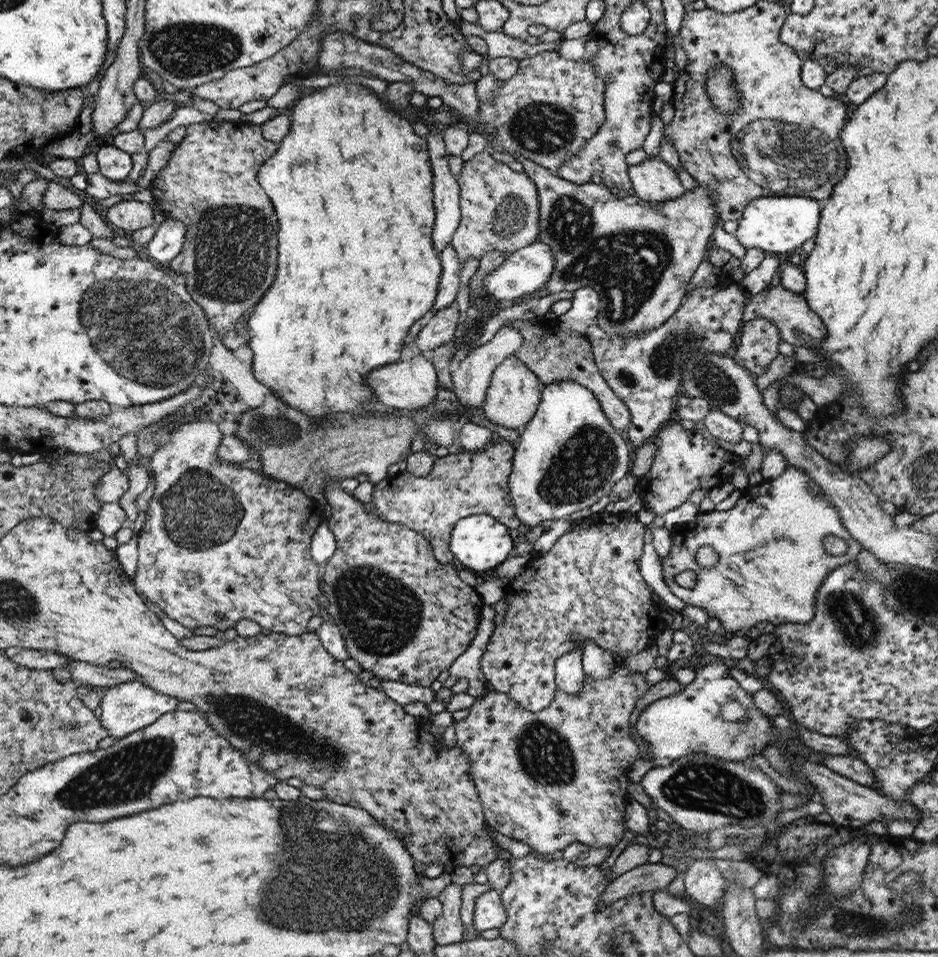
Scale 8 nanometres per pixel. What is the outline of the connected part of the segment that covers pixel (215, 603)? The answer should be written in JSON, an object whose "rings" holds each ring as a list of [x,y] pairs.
{"rings":[[[214,420],[185,421],[171,432],[167,443],[162,444],[146,461],[150,475],[156,481],[156,486],[154,486],[148,510],[145,511],[146,518],[142,529],[138,533],[138,568],[136,568],[133,583],[140,590],[140,596],[147,597],[162,612],[165,612],[166,616],[180,622],[182,626],[190,630],[200,628],[200,626],[213,626],[232,634],[236,623],[242,618],[247,618],[257,622],[265,633],[282,633],[288,636],[304,634],[308,628],[308,620],[316,616],[320,610],[320,604],[316,600],[316,596],[320,594],[320,570],[311,556],[312,537],[320,524],[320,508],[312,497],[306,498],[300,489],[296,490],[296,487],[292,487],[292,494],[290,494],[290,486],[285,482],[274,481],[253,469],[244,468],[239,463],[227,463],[221,459],[219,446],[222,440],[223,435]]]}

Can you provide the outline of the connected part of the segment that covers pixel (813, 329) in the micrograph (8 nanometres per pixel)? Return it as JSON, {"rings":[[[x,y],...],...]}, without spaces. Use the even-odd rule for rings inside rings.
{"rings":[[[781,284],[758,294],[747,293],[743,320],[751,321],[759,318],[771,320],[772,324],[778,328],[783,341],[793,346],[804,346],[815,350],[826,337],[822,319],[809,307],[805,297],[798,292],[784,288]]]}

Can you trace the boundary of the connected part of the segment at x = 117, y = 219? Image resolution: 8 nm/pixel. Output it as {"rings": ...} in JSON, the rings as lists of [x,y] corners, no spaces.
{"rings":[[[120,201],[108,209],[106,218],[120,231],[131,234],[141,228],[153,226],[155,210],[145,202]]]}

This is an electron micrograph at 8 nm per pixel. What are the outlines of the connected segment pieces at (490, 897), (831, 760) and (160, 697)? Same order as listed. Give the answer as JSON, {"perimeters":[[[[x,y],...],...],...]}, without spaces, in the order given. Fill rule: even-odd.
{"perimeters":[[[[489,889],[475,898],[473,923],[475,929],[484,932],[490,928],[502,928],[507,914],[501,901],[500,892]]],[[[819,754],[823,764],[834,772],[861,784],[862,786],[877,788],[873,770],[862,760],[852,755]]],[[[130,681],[114,685],[101,690],[101,713],[99,719],[104,726],[110,729],[114,738],[124,738],[144,727],[150,727],[152,723],[163,715],[174,712],[178,708],[179,699],[156,692],[150,685],[138,681]]]]}

